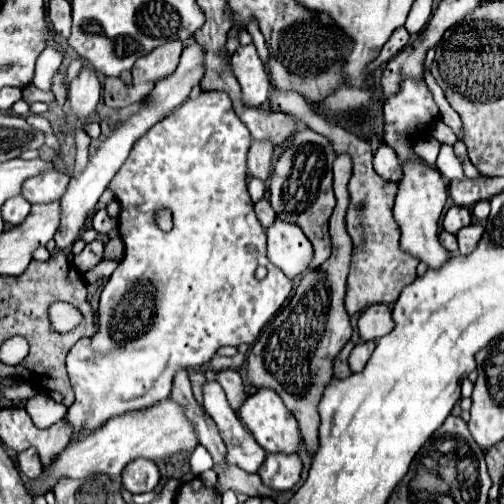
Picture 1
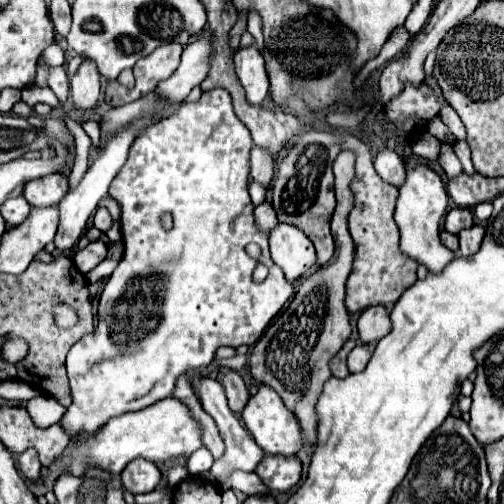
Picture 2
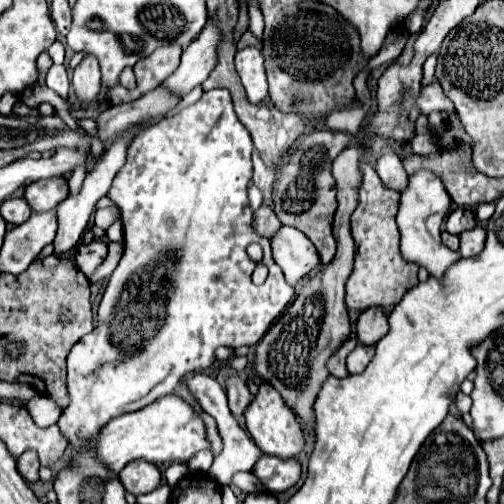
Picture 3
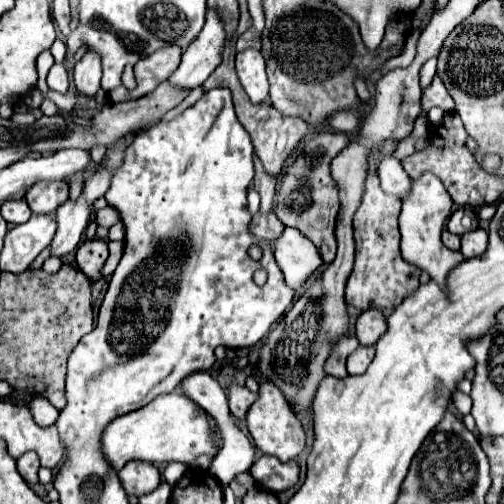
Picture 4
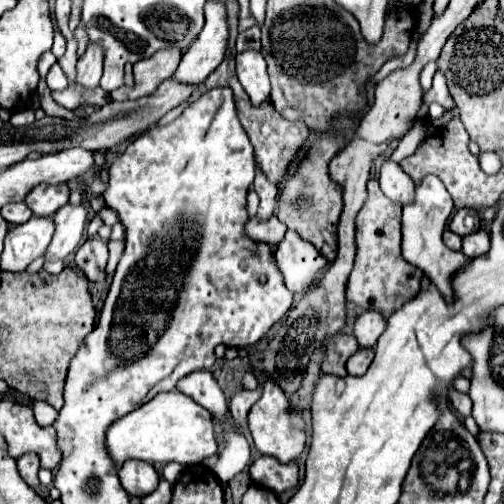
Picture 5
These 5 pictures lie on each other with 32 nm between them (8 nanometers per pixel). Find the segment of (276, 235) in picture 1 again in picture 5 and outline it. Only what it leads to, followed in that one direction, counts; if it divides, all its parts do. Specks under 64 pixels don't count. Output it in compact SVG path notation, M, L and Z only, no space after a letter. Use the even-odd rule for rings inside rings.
M296 232L286 234L286 238L276 248L276 264L284 276L284 284L294 294L304 294L314 286L316 276L328 264L324 256Z

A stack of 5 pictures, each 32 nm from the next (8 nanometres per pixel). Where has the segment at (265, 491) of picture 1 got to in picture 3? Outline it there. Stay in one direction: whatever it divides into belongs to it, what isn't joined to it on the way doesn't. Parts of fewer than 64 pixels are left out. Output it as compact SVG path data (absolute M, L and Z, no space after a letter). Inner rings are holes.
M238 472L238 474L234 474L232 484L236 484L238 488L242 488L246 494L250 494L250 492L262 492L264 490L262 484L258 482L258 478L252 472Z

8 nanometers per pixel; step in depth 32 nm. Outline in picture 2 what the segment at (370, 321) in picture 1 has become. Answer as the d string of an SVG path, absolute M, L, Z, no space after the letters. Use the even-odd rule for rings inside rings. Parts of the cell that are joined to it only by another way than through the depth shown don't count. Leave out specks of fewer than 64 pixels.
M384 306L366 308L358 318L358 336L364 344L378 342L390 332L390 316Z

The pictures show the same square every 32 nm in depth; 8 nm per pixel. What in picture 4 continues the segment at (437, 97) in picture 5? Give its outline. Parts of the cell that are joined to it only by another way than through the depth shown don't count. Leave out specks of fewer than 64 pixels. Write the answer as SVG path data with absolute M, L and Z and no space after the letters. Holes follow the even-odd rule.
M436 74L428 90L422 94L422 108L430 110L432 106L440 106L444 110L454 110L454 100L448 96L448 91L442 79Z

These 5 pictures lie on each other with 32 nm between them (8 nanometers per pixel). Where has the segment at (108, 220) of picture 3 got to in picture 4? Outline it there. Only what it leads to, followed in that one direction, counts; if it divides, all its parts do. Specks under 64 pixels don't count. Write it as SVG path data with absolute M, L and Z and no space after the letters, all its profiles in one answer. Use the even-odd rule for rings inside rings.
M106 206L106 208L102 208L102 210L96 212L96 220L100 222L100 226L110 228L110 226L114 226L118 222L118 212L114 208Z

